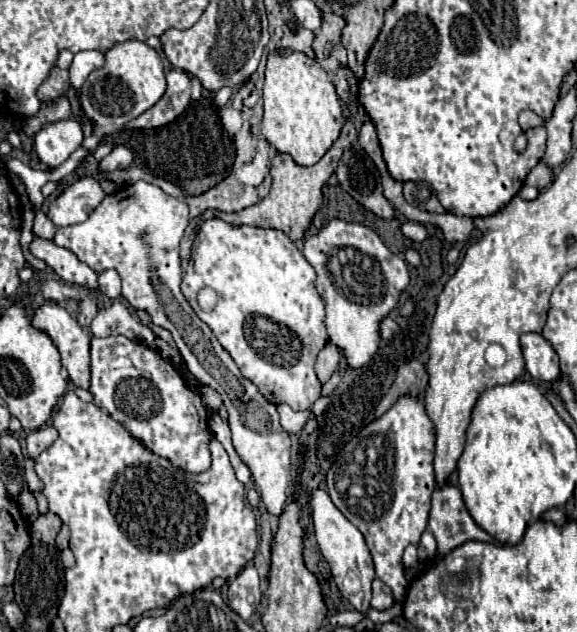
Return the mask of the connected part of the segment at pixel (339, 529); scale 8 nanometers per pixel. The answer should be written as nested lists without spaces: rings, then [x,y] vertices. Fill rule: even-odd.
[[[315,488],[311,494],[311,510],[313,510],[313,528],[315,528],[315,538],[319,542],[319,548],[327,562],[331,564],[331,572],[335,578],[335,584],[339,592],[355,606],[357,612],[365,614],[369,610],[369,600],[371,600],[371,580],[375,576],[373,560],[367,550],[367,544],[363,540],[363,534],[335,508],[331,502],[329,494],[321,488]]]

